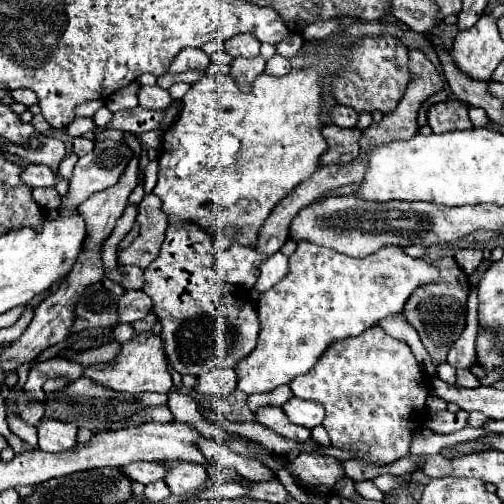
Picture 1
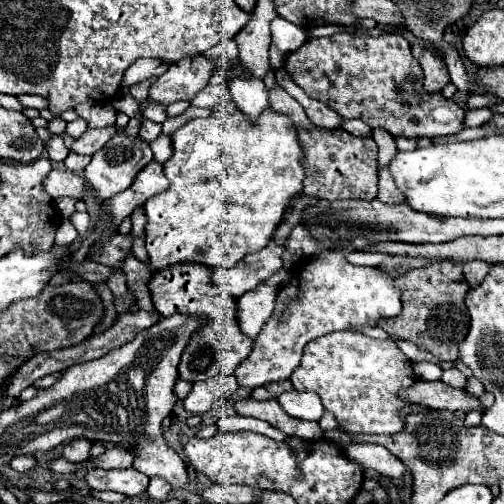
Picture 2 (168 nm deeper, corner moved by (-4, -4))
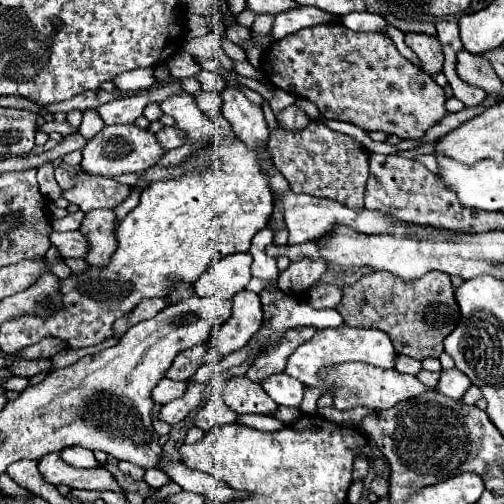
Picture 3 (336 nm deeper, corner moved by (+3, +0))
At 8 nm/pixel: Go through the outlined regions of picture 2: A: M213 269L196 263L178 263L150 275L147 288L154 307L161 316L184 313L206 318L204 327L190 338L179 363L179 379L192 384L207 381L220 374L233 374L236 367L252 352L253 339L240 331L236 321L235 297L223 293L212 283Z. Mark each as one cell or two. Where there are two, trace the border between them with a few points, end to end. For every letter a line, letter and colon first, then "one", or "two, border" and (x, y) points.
A: one

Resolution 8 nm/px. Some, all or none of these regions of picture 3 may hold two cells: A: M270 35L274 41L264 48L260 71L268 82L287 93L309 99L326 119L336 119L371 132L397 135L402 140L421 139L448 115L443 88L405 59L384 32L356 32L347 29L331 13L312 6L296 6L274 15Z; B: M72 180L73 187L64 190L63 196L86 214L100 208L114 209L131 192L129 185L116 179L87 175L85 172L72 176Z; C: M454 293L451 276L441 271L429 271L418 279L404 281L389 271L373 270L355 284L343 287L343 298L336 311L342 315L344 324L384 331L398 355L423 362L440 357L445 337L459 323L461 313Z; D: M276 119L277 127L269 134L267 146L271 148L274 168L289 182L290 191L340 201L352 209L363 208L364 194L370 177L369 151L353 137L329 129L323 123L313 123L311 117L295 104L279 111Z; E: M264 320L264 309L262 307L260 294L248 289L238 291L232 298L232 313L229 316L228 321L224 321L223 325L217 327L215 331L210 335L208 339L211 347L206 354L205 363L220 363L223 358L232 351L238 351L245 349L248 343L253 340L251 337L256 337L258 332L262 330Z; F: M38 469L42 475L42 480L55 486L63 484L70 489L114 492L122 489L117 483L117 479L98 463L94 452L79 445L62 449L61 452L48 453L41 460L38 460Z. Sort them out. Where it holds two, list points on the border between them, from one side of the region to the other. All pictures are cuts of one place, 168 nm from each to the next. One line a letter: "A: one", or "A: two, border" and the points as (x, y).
A: two, border (335, 20), (315, 24), (312, 27), (301, 28), (283, 39), (274, 41)
B: one
C: one
D: two, border (278, 119), (282, 125), (291, 129), (301, 128), (306, 124), (312, 123)
E: one
F: two, border (59, 452), (58, 455), (63, 460), (75, 467), (94, 467), (100, 465)

